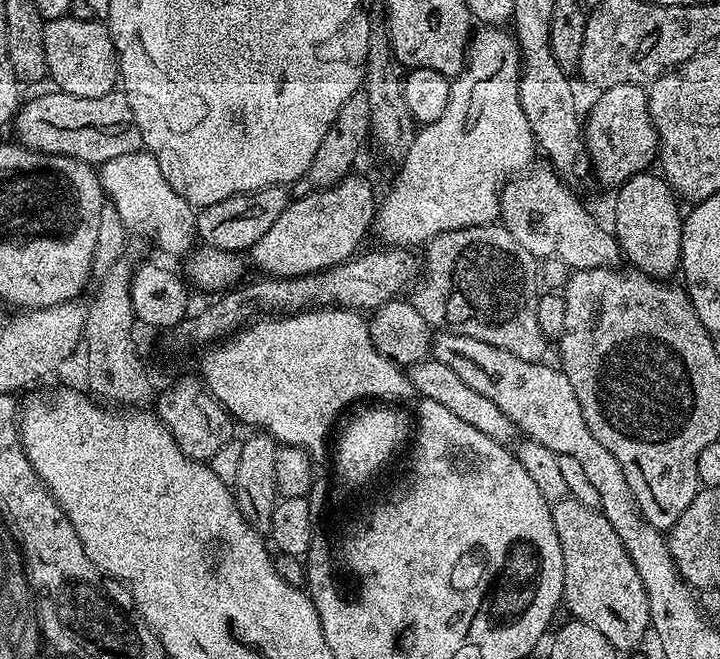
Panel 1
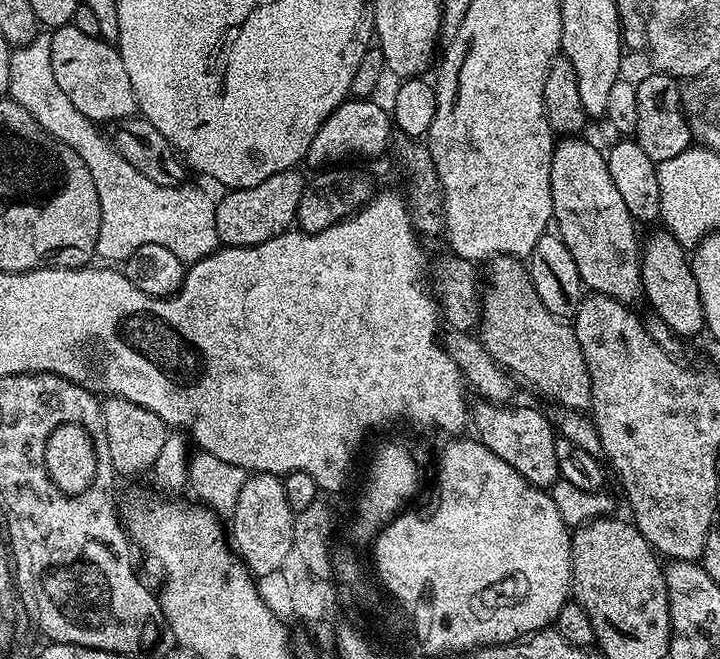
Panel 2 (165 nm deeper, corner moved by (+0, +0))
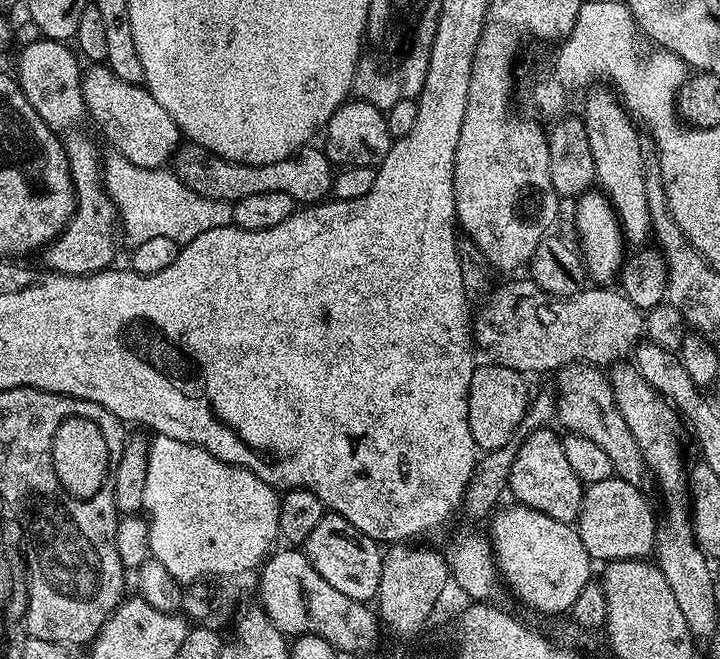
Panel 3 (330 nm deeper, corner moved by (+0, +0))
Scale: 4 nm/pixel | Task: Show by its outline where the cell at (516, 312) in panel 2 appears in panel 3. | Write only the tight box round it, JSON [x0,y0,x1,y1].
[555,364,650,490]

